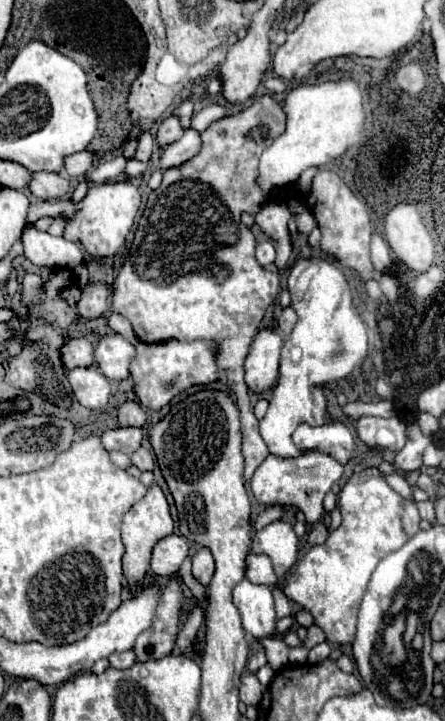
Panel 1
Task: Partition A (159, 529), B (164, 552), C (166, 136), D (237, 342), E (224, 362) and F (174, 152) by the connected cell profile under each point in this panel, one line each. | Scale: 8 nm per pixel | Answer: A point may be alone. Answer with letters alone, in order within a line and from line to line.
A
B
C
D E
F

